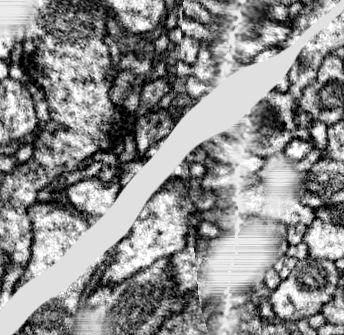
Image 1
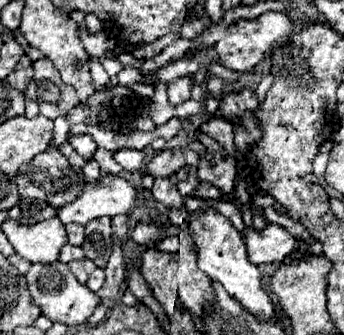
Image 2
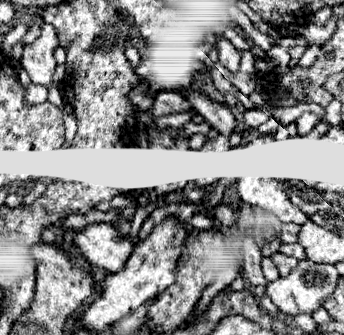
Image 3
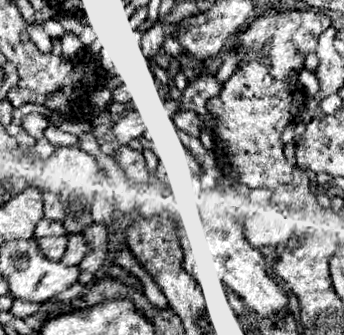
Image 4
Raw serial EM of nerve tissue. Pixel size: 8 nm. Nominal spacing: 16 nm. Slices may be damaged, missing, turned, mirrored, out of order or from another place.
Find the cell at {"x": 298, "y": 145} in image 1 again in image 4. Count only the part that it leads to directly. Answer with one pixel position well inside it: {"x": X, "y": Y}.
{"x": 35, "y": 123}

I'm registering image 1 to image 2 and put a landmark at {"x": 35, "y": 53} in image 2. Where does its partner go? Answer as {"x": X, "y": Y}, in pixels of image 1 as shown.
{"x": 341, "y": 50}

